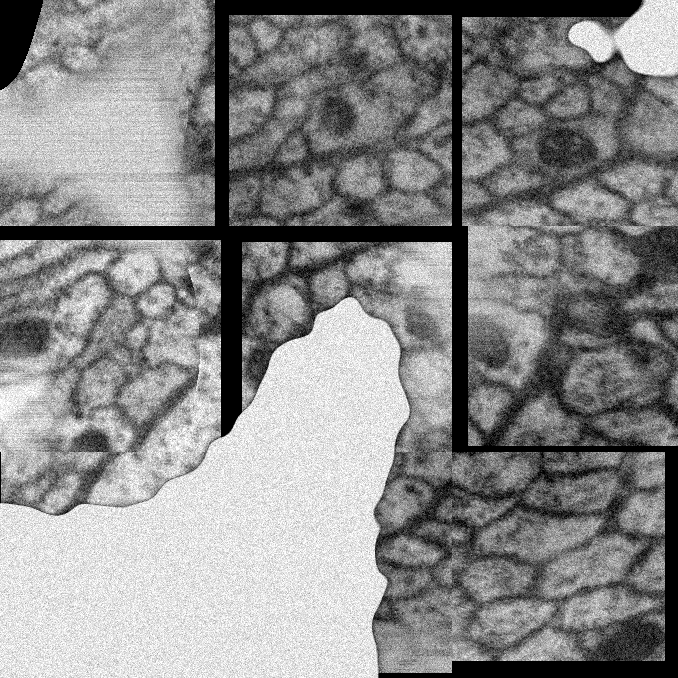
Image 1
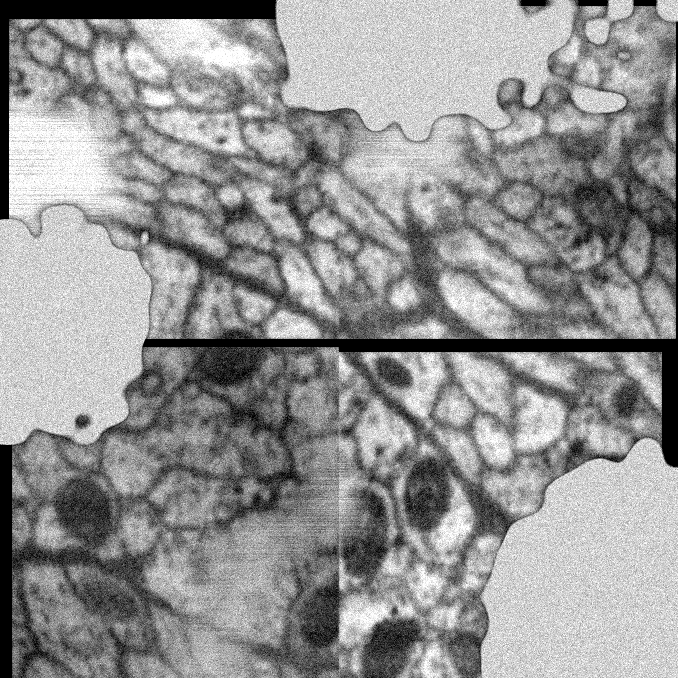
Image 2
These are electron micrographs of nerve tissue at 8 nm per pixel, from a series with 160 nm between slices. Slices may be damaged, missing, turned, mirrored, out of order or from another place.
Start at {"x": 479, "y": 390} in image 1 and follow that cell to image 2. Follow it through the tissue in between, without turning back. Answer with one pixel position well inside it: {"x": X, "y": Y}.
{"x": 189, "y": 571}

